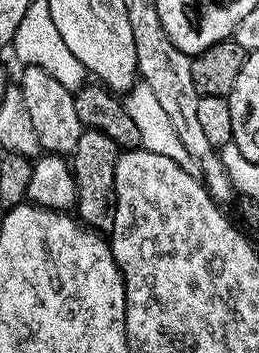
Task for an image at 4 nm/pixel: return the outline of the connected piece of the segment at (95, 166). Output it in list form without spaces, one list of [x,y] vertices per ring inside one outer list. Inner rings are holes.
[[[84,129],[81,139],[77,139],[77,147],[69,155],[71,172],[75,174],[74,212],[82,224],[100,235],[110,234],[112,227],[115,226],[117,211],[115,168],[120,152],[119,145],[113,143],[109,135],[101,135],[101,131]]]

